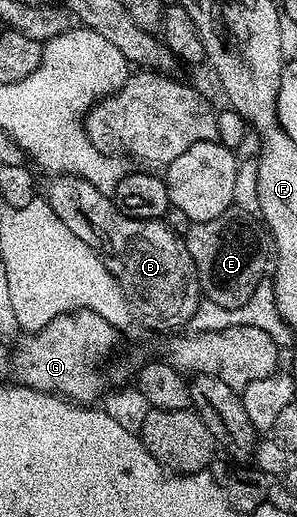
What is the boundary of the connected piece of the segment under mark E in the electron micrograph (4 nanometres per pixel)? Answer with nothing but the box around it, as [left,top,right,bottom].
[186,211,270,309]

